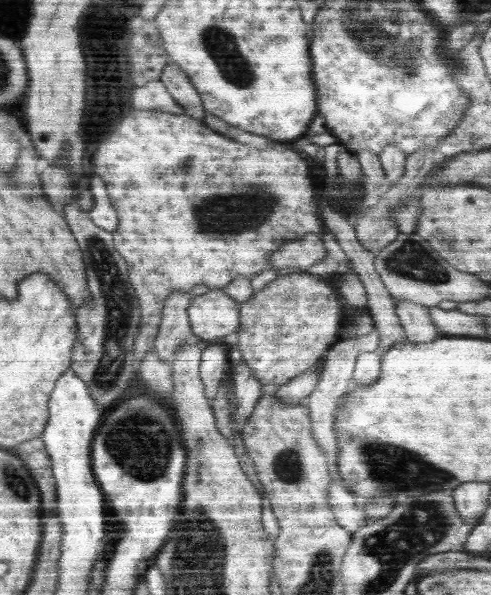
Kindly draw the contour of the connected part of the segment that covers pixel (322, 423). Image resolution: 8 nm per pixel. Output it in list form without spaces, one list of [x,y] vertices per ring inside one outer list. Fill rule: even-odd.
[[[373,329],[371,333],[351,339],[344,347],[339,342],[332,344],[330,349],[323,356],[322,375],[315,385],[314,391],[305,398],[304,405],[310,408],[310,418],[313,420],[313,434],[315,442],[321,447],[333,462],[337,460],[337,433],[333,430],[337,400],[348,391],[353,383],[352,374],[357,357],[361,352],[375,352],[379,346],[379,333]]]

